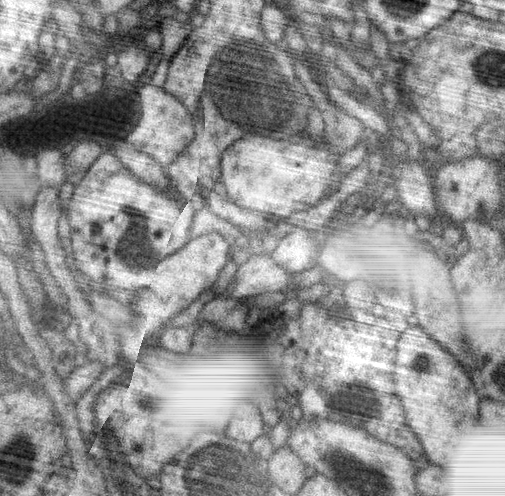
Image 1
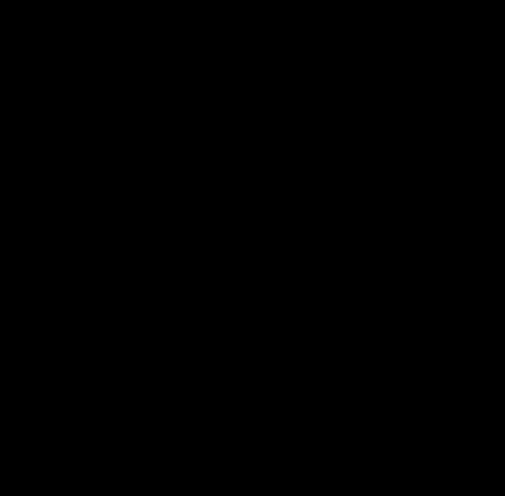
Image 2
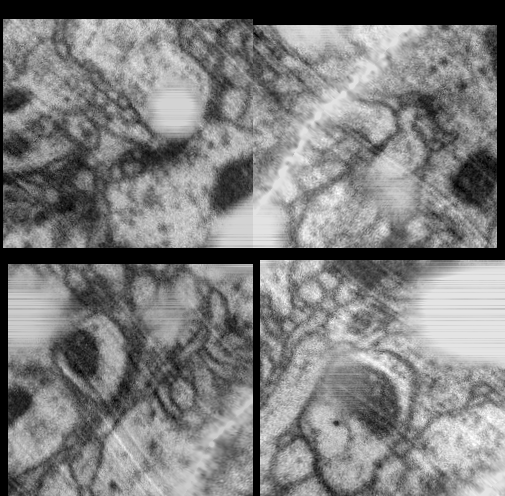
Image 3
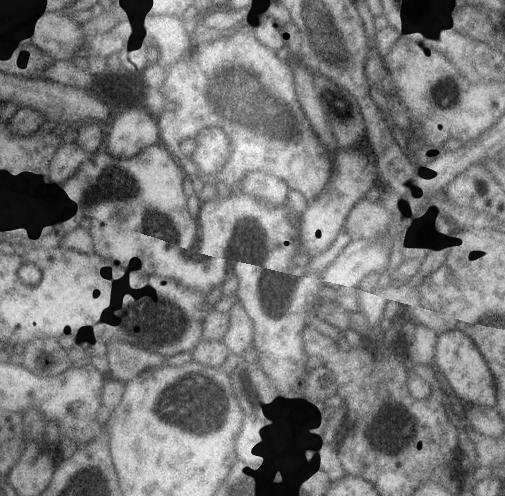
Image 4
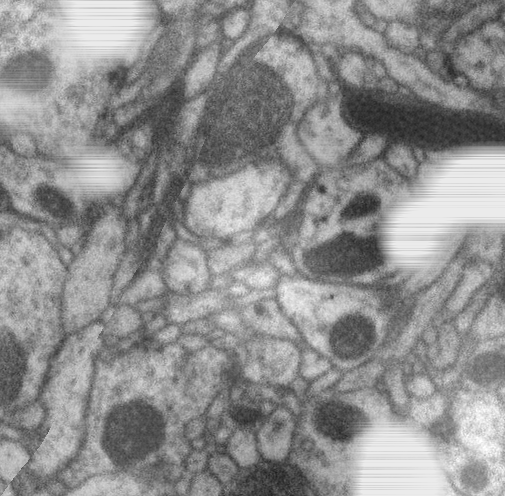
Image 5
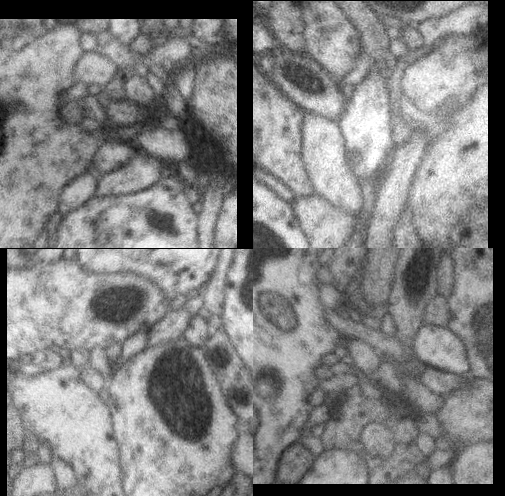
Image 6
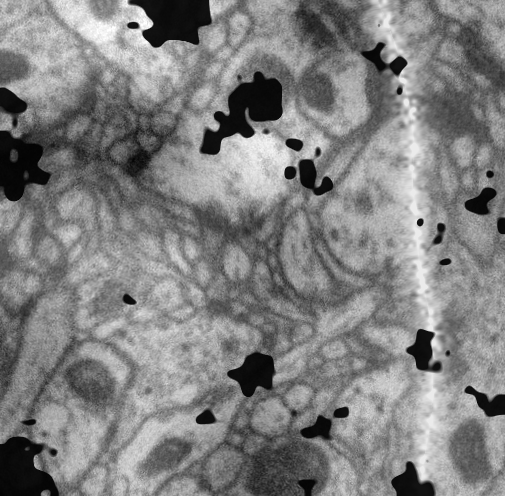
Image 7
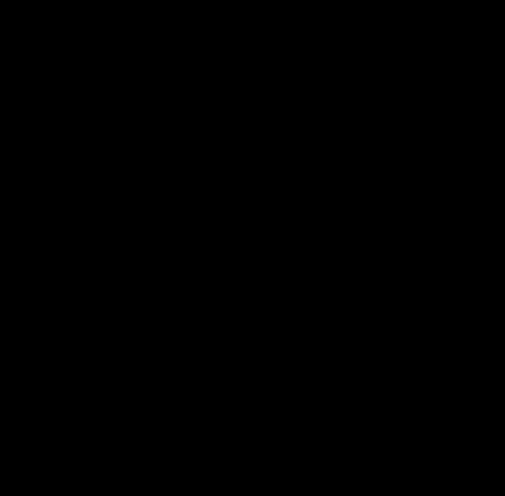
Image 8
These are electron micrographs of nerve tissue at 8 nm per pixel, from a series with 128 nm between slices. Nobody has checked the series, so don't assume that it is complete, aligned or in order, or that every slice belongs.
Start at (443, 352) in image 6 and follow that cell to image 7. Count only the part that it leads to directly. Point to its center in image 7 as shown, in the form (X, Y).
(74, 418)

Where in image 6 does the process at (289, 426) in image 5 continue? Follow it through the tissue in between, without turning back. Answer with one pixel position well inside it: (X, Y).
(250, 459)

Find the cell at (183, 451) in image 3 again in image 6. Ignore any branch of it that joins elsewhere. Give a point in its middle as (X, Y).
(136, 242)

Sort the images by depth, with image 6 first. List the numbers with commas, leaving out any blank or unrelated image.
6, 4, 5, 1, 7, 3

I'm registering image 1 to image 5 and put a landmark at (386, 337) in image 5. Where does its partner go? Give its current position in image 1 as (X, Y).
(105, 336)

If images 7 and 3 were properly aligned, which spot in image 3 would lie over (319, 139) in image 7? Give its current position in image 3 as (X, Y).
(84, 404)

